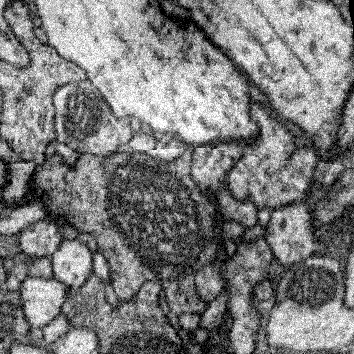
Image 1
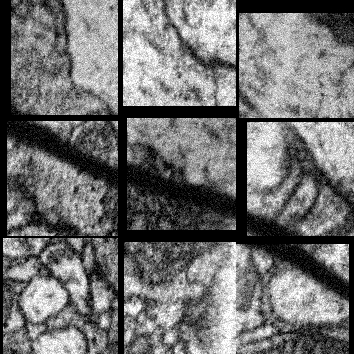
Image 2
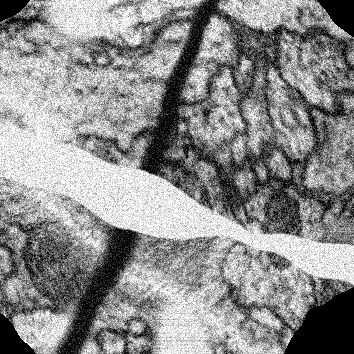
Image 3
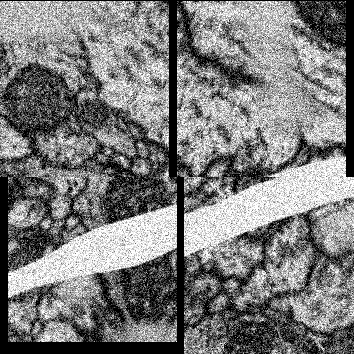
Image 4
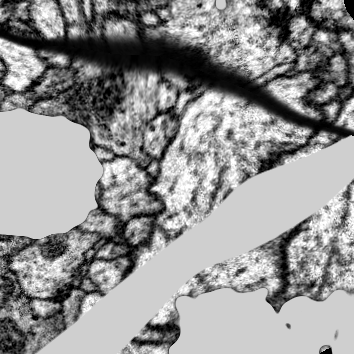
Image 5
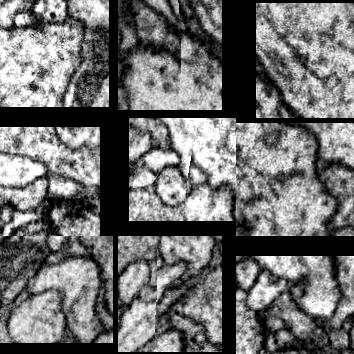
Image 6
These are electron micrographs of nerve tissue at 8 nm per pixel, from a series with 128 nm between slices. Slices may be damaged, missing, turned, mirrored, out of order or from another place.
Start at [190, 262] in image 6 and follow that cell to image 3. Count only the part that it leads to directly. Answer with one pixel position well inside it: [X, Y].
[219, 115]

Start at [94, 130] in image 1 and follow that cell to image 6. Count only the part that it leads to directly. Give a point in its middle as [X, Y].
[92, 101]

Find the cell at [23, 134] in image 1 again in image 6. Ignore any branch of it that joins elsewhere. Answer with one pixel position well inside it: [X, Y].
[23, 73]

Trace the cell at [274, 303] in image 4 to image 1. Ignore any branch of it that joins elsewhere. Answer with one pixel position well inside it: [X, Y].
[265, 289]

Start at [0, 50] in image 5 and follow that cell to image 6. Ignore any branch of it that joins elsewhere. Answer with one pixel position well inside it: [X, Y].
[78, 277]

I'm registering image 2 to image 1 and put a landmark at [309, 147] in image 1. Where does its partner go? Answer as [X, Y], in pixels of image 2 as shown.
[328, 159]

